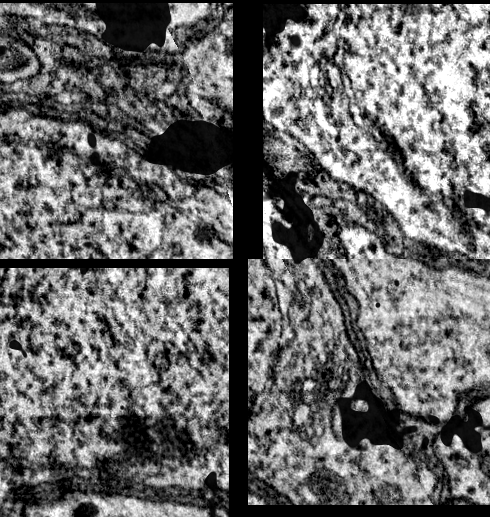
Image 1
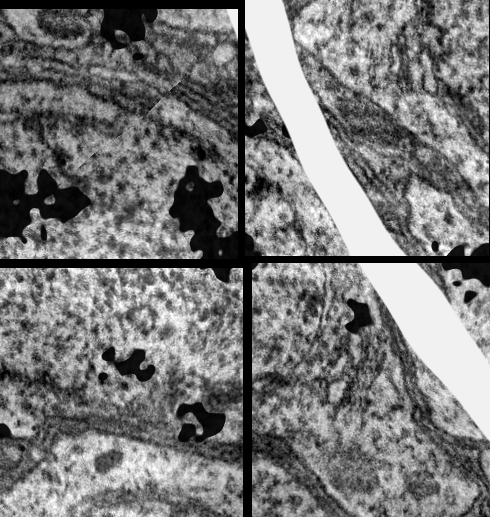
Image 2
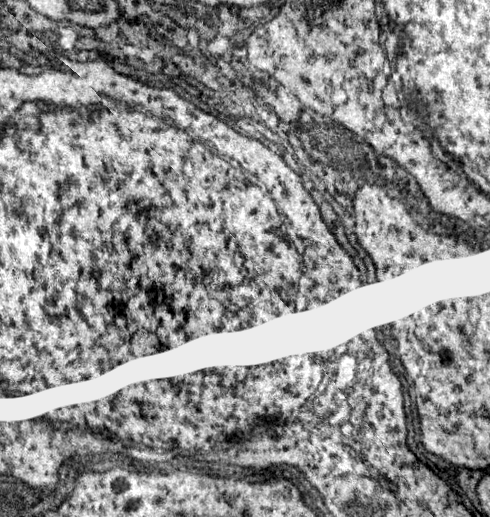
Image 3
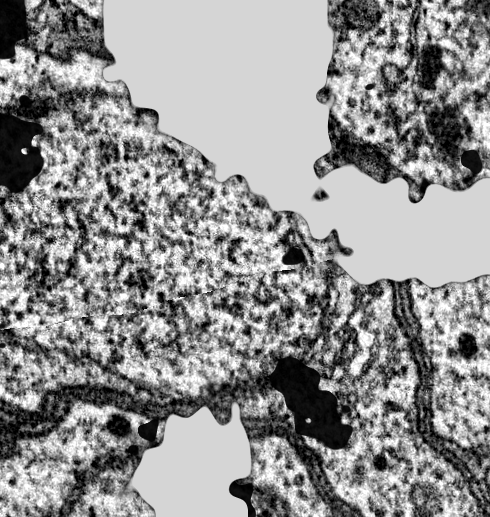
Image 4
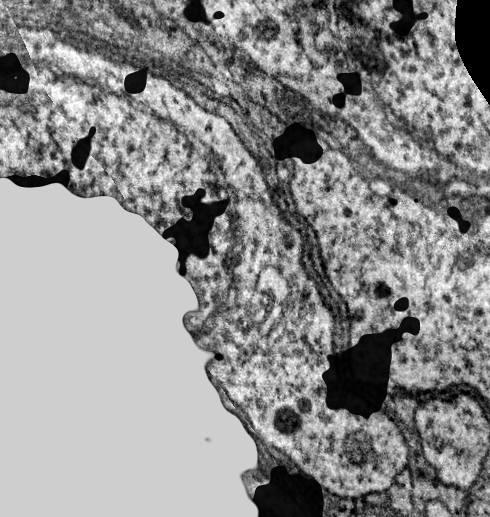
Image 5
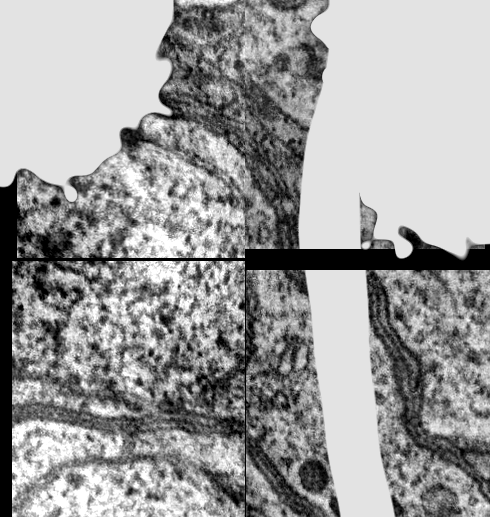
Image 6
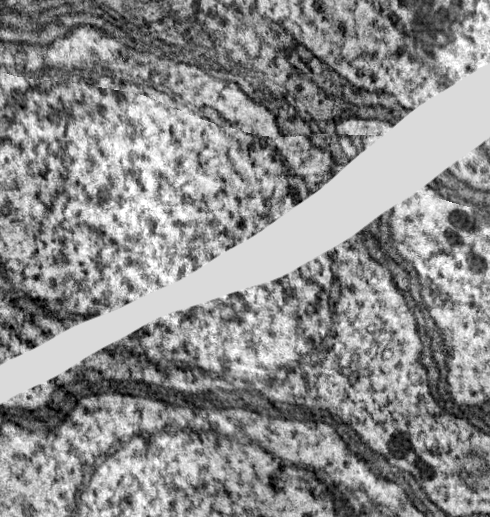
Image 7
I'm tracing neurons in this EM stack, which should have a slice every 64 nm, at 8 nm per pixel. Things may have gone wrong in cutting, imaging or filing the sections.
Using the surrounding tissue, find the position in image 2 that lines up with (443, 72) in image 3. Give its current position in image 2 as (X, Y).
(484, 67)

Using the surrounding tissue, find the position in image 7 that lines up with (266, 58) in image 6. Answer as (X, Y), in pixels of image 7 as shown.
(305, 14)

